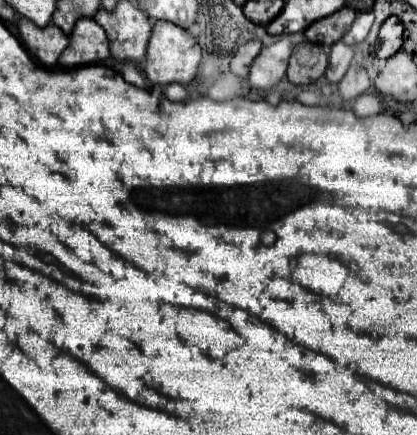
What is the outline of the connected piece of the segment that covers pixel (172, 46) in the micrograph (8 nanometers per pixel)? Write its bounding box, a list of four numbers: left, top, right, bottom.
[143,21,201,85]

